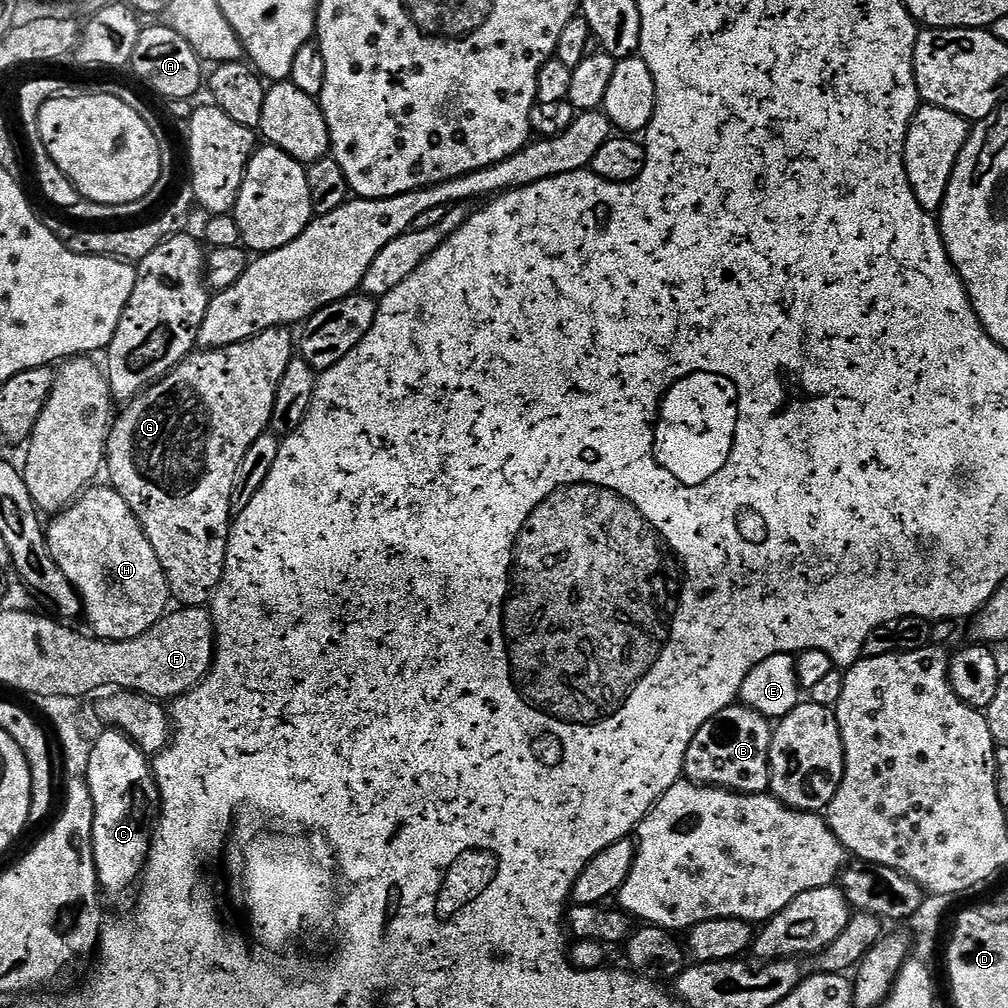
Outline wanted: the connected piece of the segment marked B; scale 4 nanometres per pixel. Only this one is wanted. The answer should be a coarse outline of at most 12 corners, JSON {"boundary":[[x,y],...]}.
{"boundary":[[722,710],[690,742],[691,783],[769,791],[774,728]]}

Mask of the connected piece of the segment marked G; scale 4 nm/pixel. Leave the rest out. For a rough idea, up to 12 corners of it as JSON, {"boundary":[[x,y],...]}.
{"boundary":[[294,336],[193,351],[108,433],[181,607],[224,576],[232,487]]}

